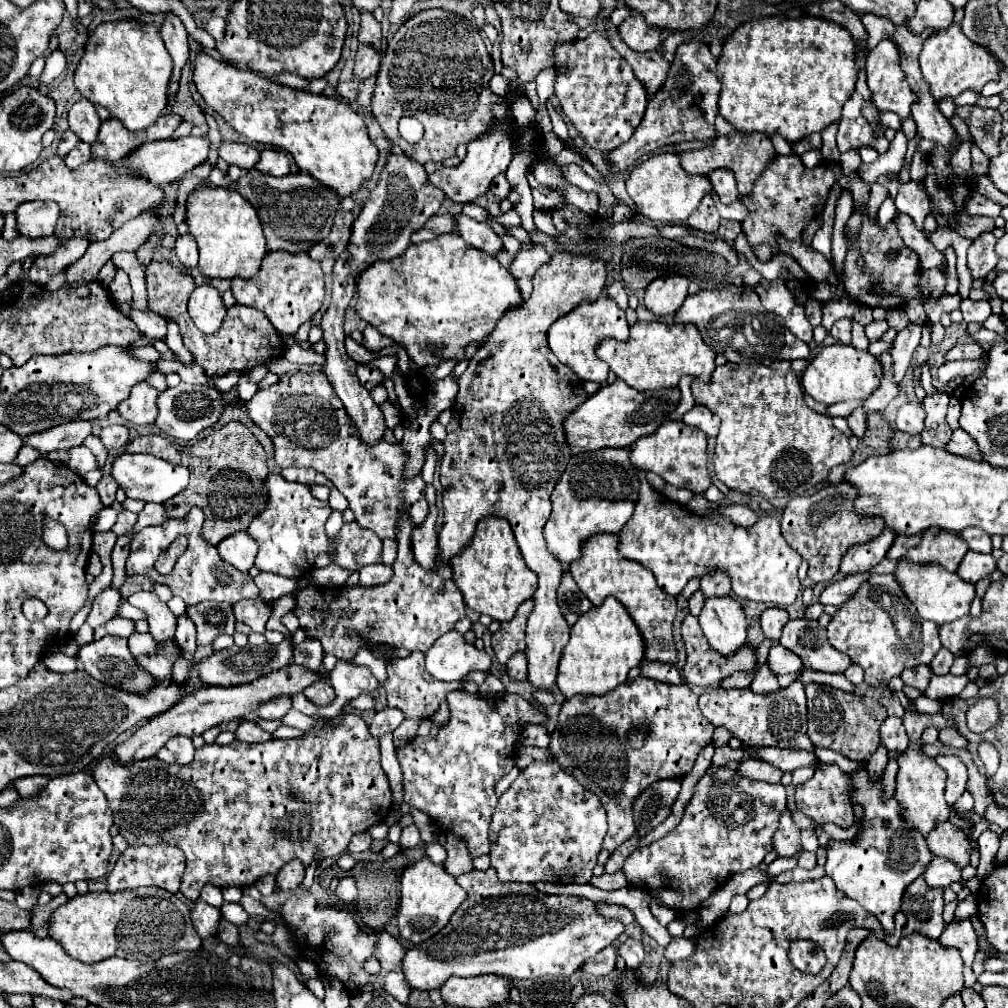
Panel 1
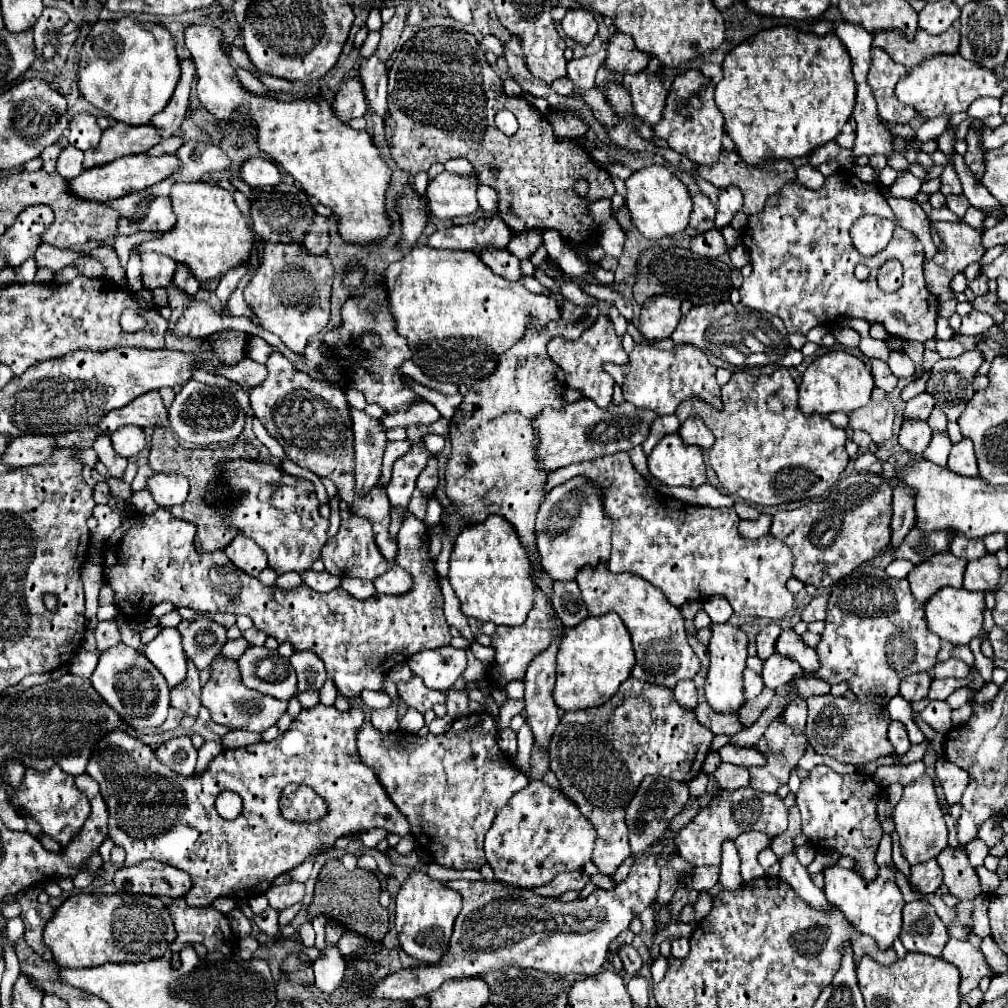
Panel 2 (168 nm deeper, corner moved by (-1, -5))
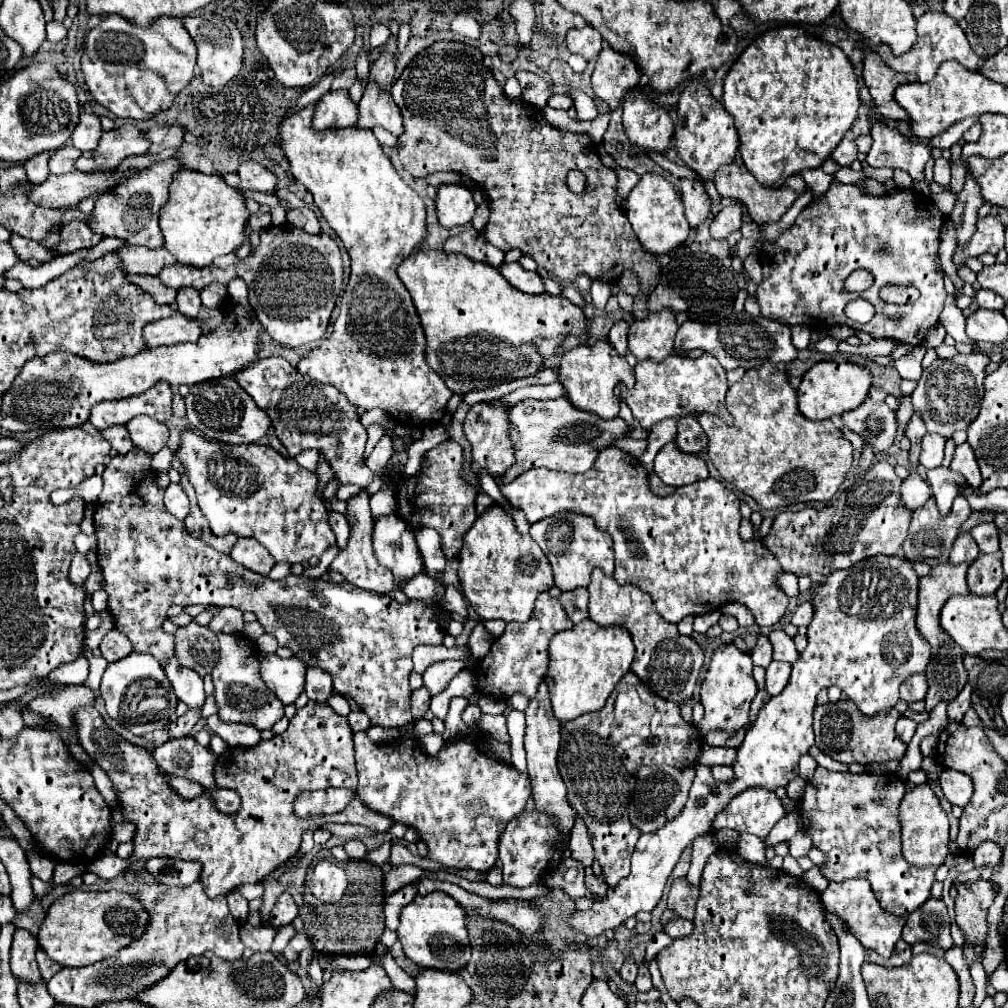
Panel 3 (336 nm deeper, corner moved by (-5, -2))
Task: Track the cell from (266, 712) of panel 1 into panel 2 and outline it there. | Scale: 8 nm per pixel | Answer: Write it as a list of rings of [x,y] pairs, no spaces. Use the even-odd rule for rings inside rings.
[[[216,657],[212,663],[212,675],[208,683],[202,687],[202,705],[208,707],[212,721],[228,727],[228,729],[244,729],[264,733],[268,727],[276,725],[276,721],[286,713],[286,701],[278,701],[274,697],[266,697],[262,693],[254,693],[246,689],[238,677],[236,661],[228,661]]]

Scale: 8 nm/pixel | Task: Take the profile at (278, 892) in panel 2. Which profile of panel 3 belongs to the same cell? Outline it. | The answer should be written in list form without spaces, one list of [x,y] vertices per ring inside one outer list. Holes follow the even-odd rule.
[[[284,892],[284,894],[280,894],[278,902],[276,902],[274,908],[272,908],[270,926],[274,926],[274,928],[288,926],[296,916],[298,916],[298,906],[296,906],[294,898],[292,898],[288,892]]]

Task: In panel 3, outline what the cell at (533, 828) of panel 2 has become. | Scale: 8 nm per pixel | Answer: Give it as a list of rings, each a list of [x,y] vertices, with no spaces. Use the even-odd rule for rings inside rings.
[[[524,810],[506,830],[500,838],[500,862],[502,862],[502,874],[504,884],[524,888],[534,882],[538,882],[542,870],[548,866],[550,856],[554,854],[554,842],[560,838],[558,828],[554,826],[552,818],[538,816],[536,810]]]

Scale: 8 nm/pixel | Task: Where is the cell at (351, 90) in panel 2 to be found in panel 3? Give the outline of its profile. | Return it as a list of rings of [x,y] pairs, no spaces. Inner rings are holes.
[[[334,90],[326,92],[318,104],[312,118],[314,130],[326,130],[326,128],[346,128],[354,126],[358,120],[358,106],[350,102],[348,92]]]

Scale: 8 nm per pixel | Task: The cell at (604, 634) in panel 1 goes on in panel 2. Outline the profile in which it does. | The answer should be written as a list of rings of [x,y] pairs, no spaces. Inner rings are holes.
[[[610,611],[600,617],[588,617],[580,625],[568,629],[560,643],[556,663],[554,701],[562,711],[578,711],[610,701],[618,693],[620,683],[630,677],[636,659],[624,621],[618,613]]]

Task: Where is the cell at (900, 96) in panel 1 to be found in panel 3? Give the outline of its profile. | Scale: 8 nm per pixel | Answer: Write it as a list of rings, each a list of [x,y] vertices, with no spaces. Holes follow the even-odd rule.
[[[868,52],[864,58],[862,78],[882,118],[906,120],[906,112],[898,106],[898,102],[894,102],[894,90],[900,84],[916,82],[916,74],[898,74],[888,64],[884,64],[876,52]]]

